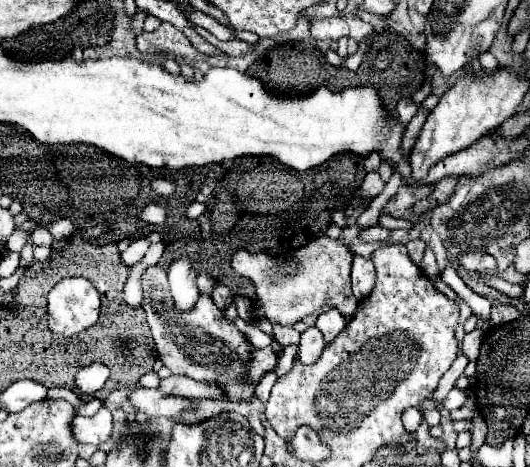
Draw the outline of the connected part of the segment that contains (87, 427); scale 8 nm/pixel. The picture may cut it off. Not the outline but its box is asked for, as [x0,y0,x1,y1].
[70,407,112,445]

